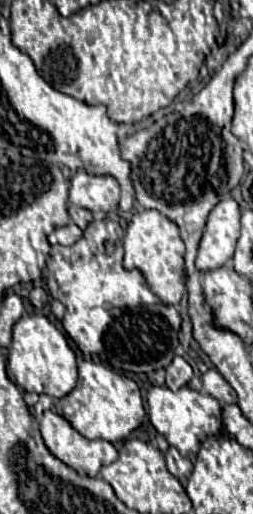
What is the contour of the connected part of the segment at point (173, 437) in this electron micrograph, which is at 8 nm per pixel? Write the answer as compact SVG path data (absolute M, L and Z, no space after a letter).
M187 385L179 391L151 387L147 393L147 415L157 433L161 433L171 447L179 449L179 453L189 459L199 451L203 437L221 431L221 403L211 395L189 389Z

